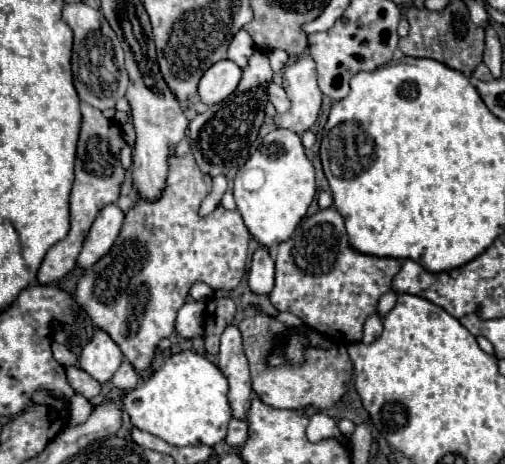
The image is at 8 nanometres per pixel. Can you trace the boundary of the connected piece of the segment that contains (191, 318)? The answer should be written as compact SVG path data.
M187 301L177 313L175 321L175 331L183 339L193 339L203 335L203 313L205 313L205 303L203 301Z

